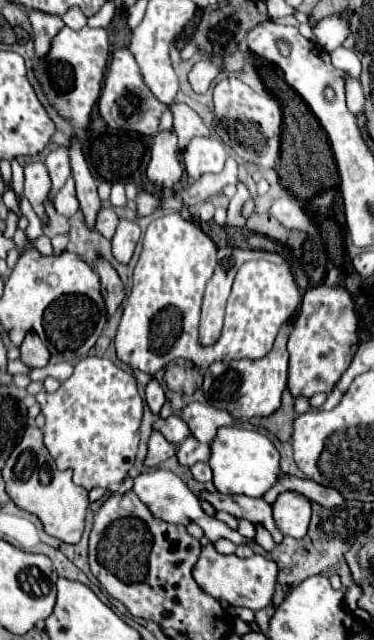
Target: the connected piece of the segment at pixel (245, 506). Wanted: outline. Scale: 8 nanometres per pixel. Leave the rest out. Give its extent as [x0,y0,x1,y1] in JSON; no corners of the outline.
[201,492,283,544]

